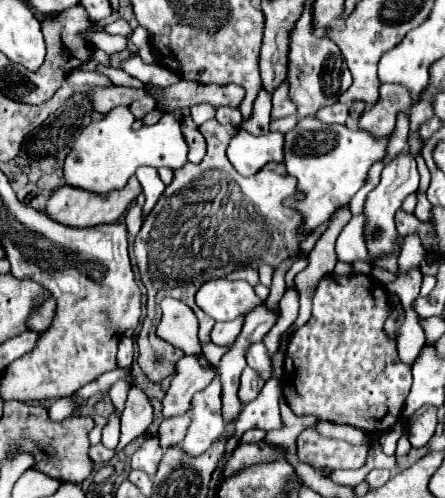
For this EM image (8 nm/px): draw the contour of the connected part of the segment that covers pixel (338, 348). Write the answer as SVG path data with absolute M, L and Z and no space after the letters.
M328 274L320 278L314 294L312 316L292 334L284 358L282 392L296 416L316 416L318 422L348 424L362 430L370 440L388 432L396 424L410 392L410 366L400 360L396 338L388 338L384 330L390 316L388 300L388 292L372 276Z

